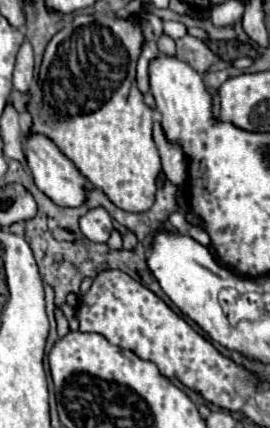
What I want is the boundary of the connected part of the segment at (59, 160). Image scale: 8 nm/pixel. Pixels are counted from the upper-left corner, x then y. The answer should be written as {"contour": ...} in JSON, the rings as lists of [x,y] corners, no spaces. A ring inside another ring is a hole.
{"contour":[[[30,133],[24,141],[24,153],[26,153],[28,169],[32,171],[36,187],[42,193],[46,193],[56,205],[60,205],[60,207],[80,207],[86,201],[88,191],[86,191],[84,175],[76,169],[76,165],[48,137]]]}

